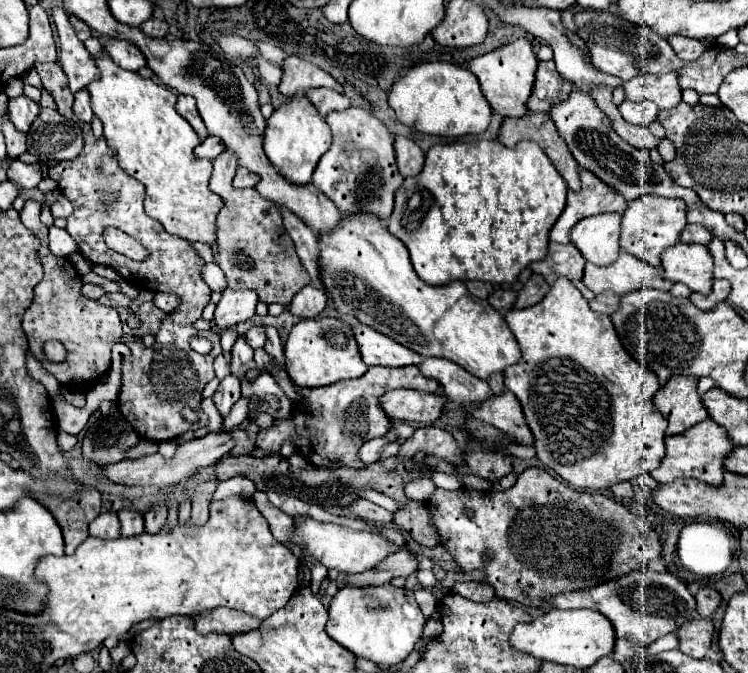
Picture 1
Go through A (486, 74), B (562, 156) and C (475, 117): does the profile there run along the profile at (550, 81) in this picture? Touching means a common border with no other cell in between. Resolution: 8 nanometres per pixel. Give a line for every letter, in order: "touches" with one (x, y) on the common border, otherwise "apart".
A: touches (532, 86)
B: touches (538, 111)
C: apart

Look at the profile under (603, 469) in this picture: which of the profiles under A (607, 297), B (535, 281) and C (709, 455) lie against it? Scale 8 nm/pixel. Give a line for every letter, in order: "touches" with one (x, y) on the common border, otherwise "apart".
A: touches (595, 311)
B: touches (534, 304)
C: touches (663, 456)

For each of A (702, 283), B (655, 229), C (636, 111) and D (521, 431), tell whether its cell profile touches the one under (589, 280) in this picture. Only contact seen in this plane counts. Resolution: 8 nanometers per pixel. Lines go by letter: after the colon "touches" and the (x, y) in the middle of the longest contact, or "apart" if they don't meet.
A: touches (663, 277)
B: touches (640, 258)
C: apart
D: apart

